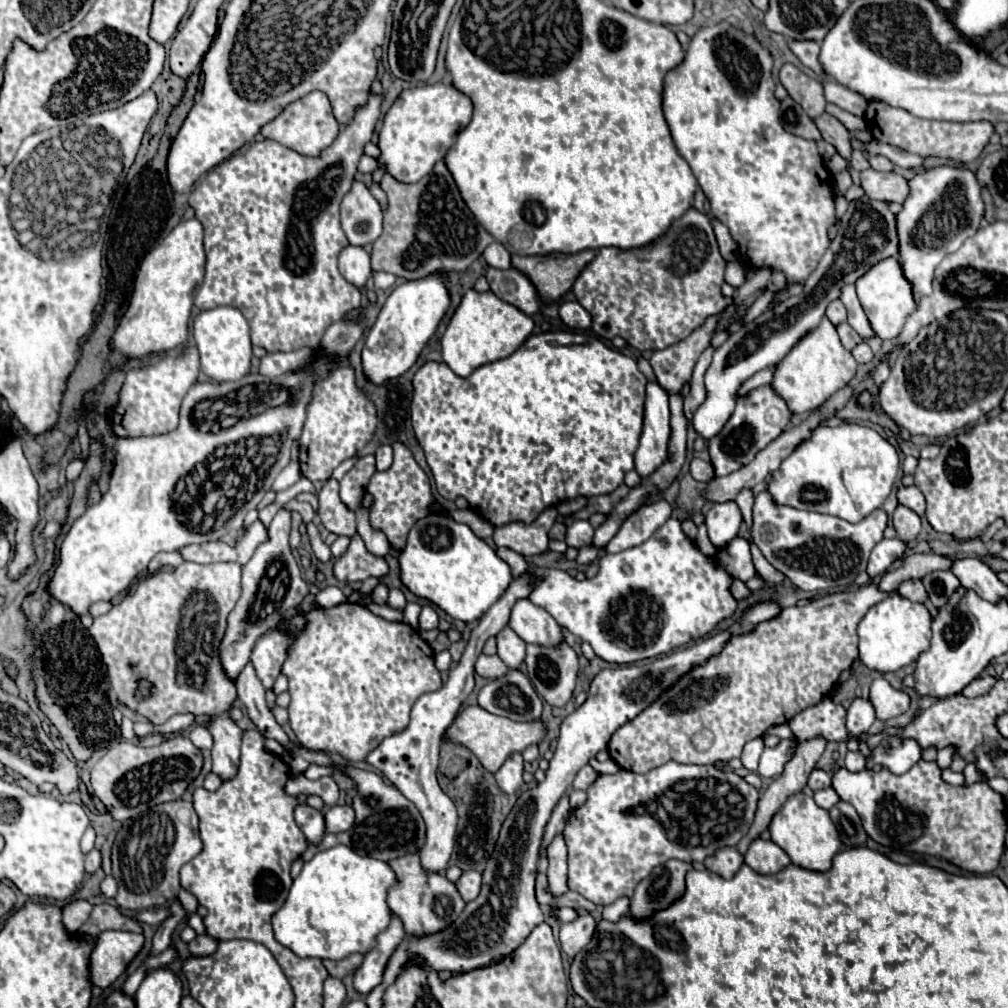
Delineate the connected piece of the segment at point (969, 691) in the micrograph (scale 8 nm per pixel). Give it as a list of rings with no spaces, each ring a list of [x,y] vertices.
[[[992,676],[976,678],[972,684],[968,684],[968,686],[964,688],[964,694],[970,696],[970,698],[974,698],[974,696],[984,696],[984,694],[990,692],[990,688],[994,686],[994,682],[996,682],[996,680],[994,680]]]

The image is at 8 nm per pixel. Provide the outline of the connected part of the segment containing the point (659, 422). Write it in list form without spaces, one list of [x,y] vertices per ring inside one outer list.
[[[648,384],[644,430],[634,456],[640,478],[648,478],[654,470],[658,470],[658,466],[662,466],[662,458],[666,458],[666,442],[670,442],[670,408],[666,392],[658,384]]]

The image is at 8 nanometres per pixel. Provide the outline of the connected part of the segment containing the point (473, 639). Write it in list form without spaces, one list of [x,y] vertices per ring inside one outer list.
[[[528,576],[514,580],[504,596],[480,618],[478,626],[472,630],[468,646],[460,658],[460,662],[450,670],[448,682],[436,690],[422,694],[418,702],[412,708],[412,720],[408,728],[400,734],[384,738],[370,754],[366,756],[366,762],[372,764],[376,770],[380,770],[408,800],[416,804],[420,810],[424,822],[426,822],[426,844],[422,848],[422,866],[426,872],[442,872],[448,866],[454,838],[456,838],[456,824],[458,824],[458,814],[454,802],[444,794],[444,790],[438,784],[438,750],[442,746],[442,738],[454,716],[458,714],[462,702],[468,698],[468,694],[474,690],[474,662],[482,654],[484,642],[490,636],[496,636],[506,624],[510,616],[510,608],[518,598],[526,598],[530,594],[530,584],[532,580]]]

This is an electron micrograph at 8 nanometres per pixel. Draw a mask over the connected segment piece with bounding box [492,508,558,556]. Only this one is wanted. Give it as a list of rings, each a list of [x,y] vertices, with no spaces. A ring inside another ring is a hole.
[[[546,508],[532,524],[512,522],[494,528],[494,544],[506,546],[522,556],[536,556],[548,550],[548,530],[556,522],[556,508]]]

